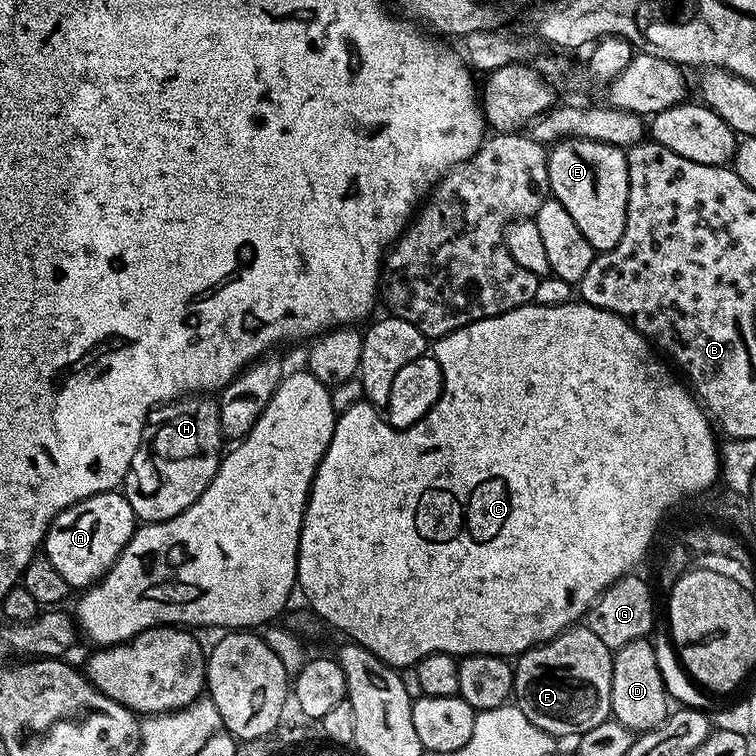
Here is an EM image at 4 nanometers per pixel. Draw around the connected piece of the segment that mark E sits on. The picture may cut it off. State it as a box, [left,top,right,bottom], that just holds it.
[548,139,628,253]

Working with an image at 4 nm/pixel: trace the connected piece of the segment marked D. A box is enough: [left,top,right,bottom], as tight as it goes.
[610,639,670,734]

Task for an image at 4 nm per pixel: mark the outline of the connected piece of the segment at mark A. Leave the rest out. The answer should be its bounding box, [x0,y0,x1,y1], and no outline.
[43,490,138,589]

